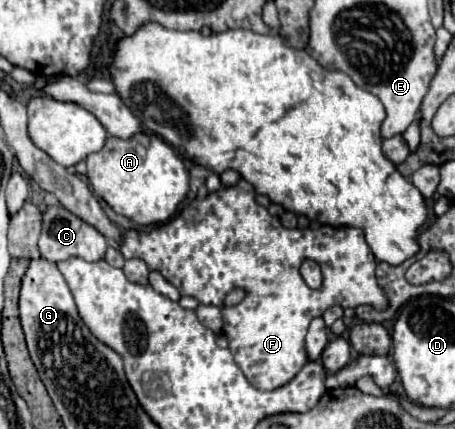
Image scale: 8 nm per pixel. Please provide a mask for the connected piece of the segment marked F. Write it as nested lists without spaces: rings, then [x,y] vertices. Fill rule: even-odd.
[[[241,179],[233,187],[221,187],[219,191],[209,193],[203,201],[195,199],[163,227],[155,227],[149,233],[127,231],[121,253],[125,259],[139,257],[149,265],[149,269],[159,269],[161,275],[171,285],[175,285],[181,295],[191,295],[199,303],[221,307],[225,321],[223,333],[229,339],[229,351],[233,353],[235,363],[241,367],[247,381],[261,391],[273,391],[277,387],[283,387],[301,371],[301,367],[307,363],[307,327],[311,319],[323,315],[323,311],[331,305],[371,305],[375,309],[387,309],[387,297],[375,281],[377,261],[361,229],[331,225],[321,225],[319,229],[287,229],[281,225],[279,219],[273,219],[269,211],[255,201],[255,189],[245,179]],[[303,259],[313,259],[317,265],[321,265],[321,289],[311,289],[303,281],[299,273]],[[235,287],[245,289],[247,295],[239,305],[227,309],[223,305],[223,299]]]

